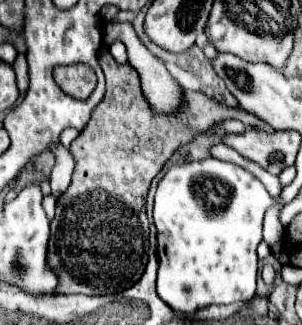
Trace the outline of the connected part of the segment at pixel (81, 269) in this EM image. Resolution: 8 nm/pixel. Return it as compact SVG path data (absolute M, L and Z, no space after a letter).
M101 51L100 53L100 67L102 67L102 71L104 71L104 75L106 75L106 93L104 93L104 99L100 101L100 105L94 109L94 113L92 113L92 119L88 121L88 125L80 131L80 135L74 139L74 143L70 145L70 151L72 151L72 155L74 155L74 161L76 161L76 167L74 167L74 175L72 175L72 183L70 183L70 187L66 189L66 193L58 199L58 207L56 207L56 217L52 219L52 237L50 237L50 245L48 245L48 263L50 263L50 267L52 267L52 271L58 275L58 279L60 279L60 283L58 283L58 291L56 293L84 293L84 295L106 295L106 293L110 293L110 291L124 291L126 287L130 287L130 285L134 285L140 277L142 277L142 273L144 273L144 267L146 267L146 259L148 259L148 217L146 217L146 195L148 195L148 187L150 187L150 181L158 175L158 171L164 167L164 163L172 157L172 153L178 149L178 147L182 147L182 145L186 145L188 141L192 141L198 133L202 133L202 131L206 131L214 121L220 121L220 119L240 119L240 121L244 121L244 123L248 123L248 125L258 125L260 121L252 115L252 113L246 113L246 111L238 111L238 109L234 109L234 107L226 107L226 105L222 105L222 103L216 103L216 101L210 101L204 93L200 93L200 91L188 91L188 89L182 89L182 105L180 105L180 109L178 111L174 111L174 113L156 113L154 109L152 109L152 105L148 103L148 99L144 97L144 93L142 93L142 87L140 87L140 75L138 75L138 71L132 67L132 65L128 65L128 63L124 63L124 65L120 65L120 63L116 63L114 61L114 57L108 53L108 51Z

